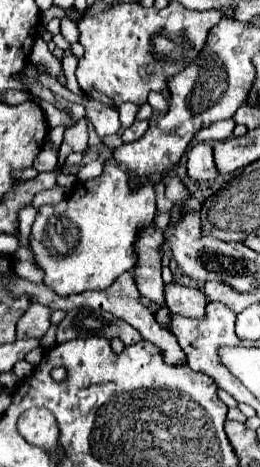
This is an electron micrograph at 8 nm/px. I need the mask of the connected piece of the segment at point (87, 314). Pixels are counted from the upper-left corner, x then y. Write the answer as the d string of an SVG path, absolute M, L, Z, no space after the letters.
M77 308L65 314L65 318L57 326L57 344L63 344L67 340L75 338L87 338L87 336L105 336L113 338L119 336L127 346L141 340L139 332L129 326L125 320L103 312L103 310L91 310L91 308Z

